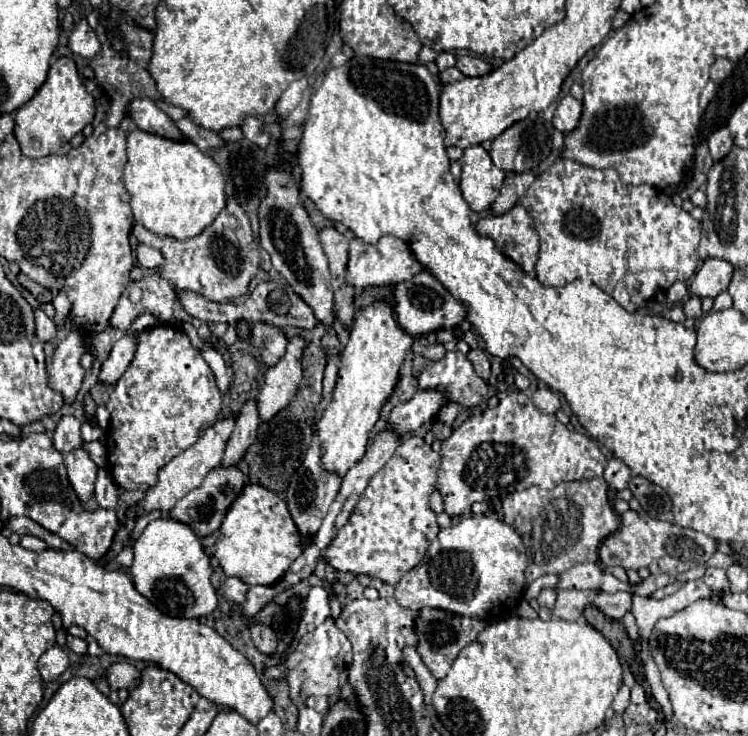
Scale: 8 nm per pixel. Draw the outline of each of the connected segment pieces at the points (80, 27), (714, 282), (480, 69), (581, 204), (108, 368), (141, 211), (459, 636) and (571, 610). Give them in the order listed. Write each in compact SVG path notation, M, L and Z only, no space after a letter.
M84 19L72 29L70 39L68 39L68 47L74 55L80 55L84 59L92 59L100 51L98 37Z
M706 259L690 283L690 291L698 297L716 297L728 289L732 279L732 265L722 259Z
M458 55L456 57L456 67L466 77L478 77L478 75L486 75L490 71L490 65L484 59L472 57L472 55Z
M558 159L548 171L536 177L520 199L532 215L540 235L536 277L546 287L564 287L576 279L592 279L606 295L612 295L628 313L634 313L658 291L670 289L676 281L688 281L698 268L700 221L676 207L666 193L650 185L624 185L616 171L594 169L572 159Z
M128 331L120 341L114 343L108 359L102 363L98 379L102 383L116 383L120 375L124 375L124 371L128 369L128 363L132 363L134 353L136 353L136 335Z
M140 129L128 133L128 163L122 181L132 197L136 223L178 241L202 233L226 205L220 165L186 137L166 139Z
M422 609L420 615L416 617L416 635L420 639L418 643L418 653L424 661L424 665L432 671L432 675L436 679L442 679L448 675L454 659L458 657L458 653L476 639L476 635L486 627L484 621L476 621L476 619L468 619L462 615L454 615L448 611L440 611L440 609Z
M560 589L556 597L556 605L552 609L540 607L538 617L540 619L564 619L564 621L578 621L582 617L582 611L588 603L594 603L598 599L596 591L572 591L572 589Z

